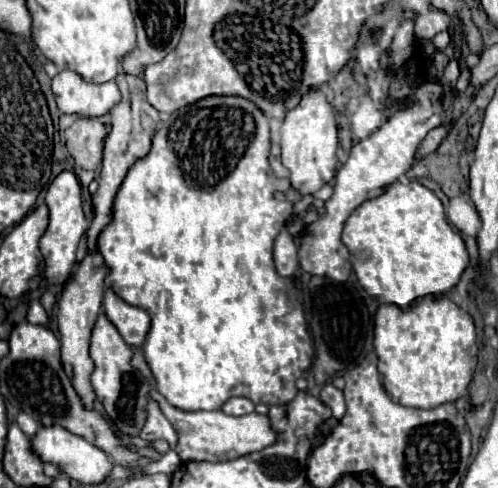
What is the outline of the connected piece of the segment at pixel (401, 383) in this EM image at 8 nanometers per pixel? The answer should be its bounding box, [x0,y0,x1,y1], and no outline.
[374,296,476,410]

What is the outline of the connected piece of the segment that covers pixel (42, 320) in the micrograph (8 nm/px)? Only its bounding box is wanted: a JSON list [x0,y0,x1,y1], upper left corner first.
[28,300,48,324]

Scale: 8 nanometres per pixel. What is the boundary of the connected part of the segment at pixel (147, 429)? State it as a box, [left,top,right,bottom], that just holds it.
[140,398,178,446]

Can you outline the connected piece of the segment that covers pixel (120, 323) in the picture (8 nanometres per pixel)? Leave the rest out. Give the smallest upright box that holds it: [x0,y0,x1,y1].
[104,288,150,346]

